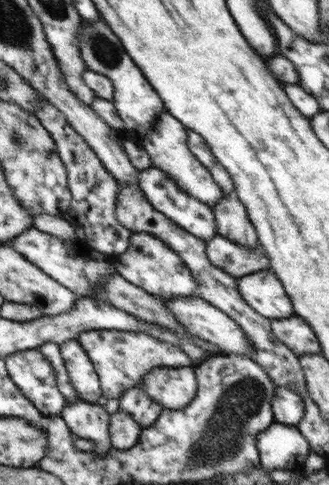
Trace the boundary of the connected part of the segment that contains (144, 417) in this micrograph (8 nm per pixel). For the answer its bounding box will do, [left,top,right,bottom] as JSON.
[119,384,164,428]

